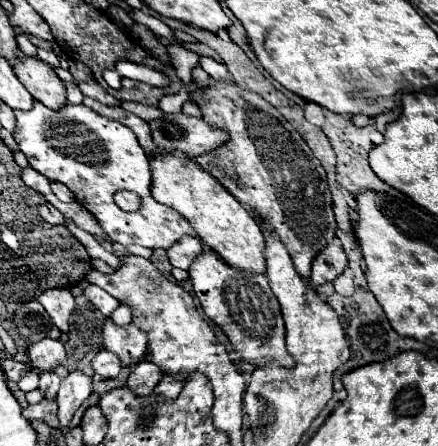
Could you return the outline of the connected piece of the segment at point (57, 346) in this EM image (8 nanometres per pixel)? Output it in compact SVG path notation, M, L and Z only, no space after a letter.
M50 338L34 342L28 348L28 356L30 356L32 366L42 370L42 372L44 370L54 370L54 368L58 368L60 364L66 362L64 344L60 340L50 340Z

